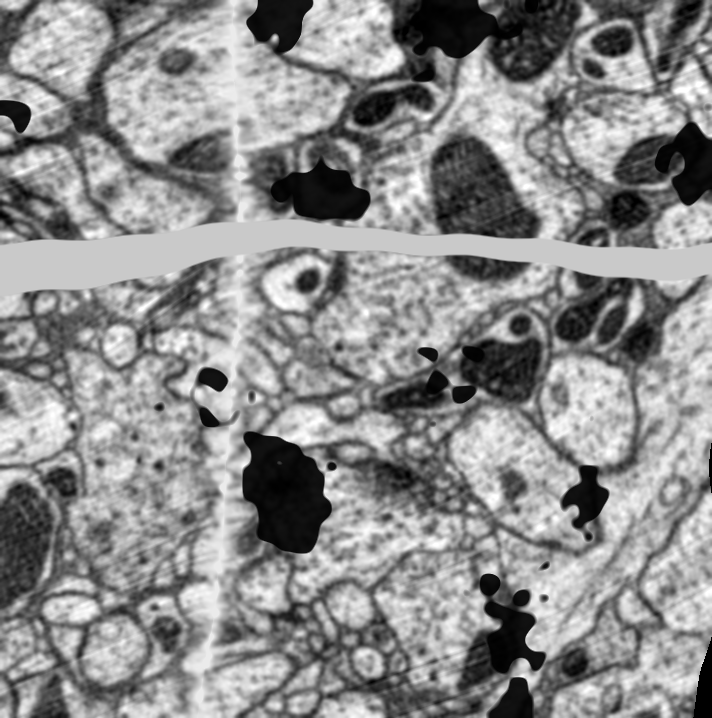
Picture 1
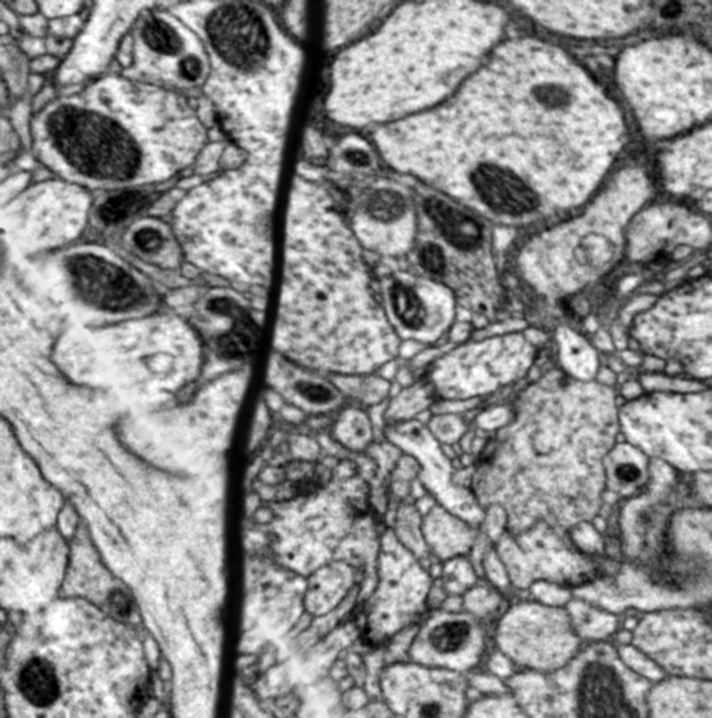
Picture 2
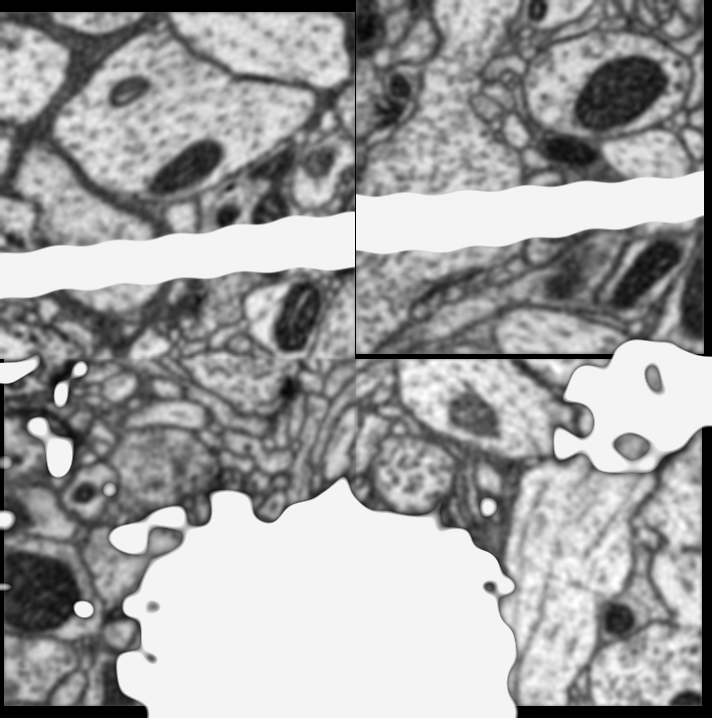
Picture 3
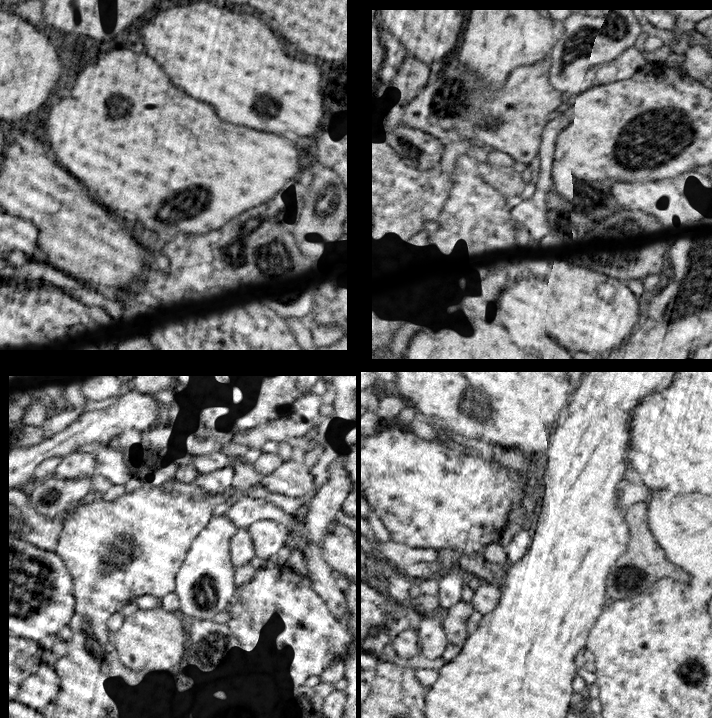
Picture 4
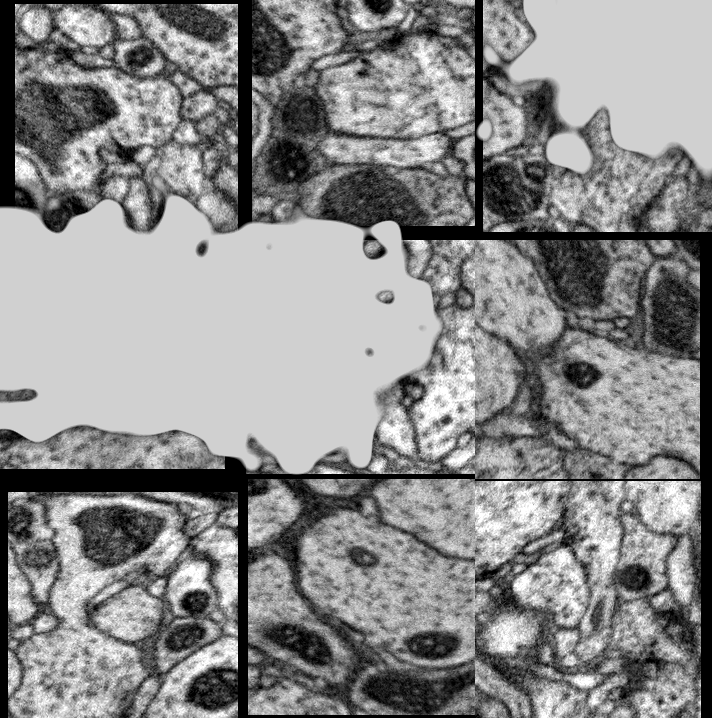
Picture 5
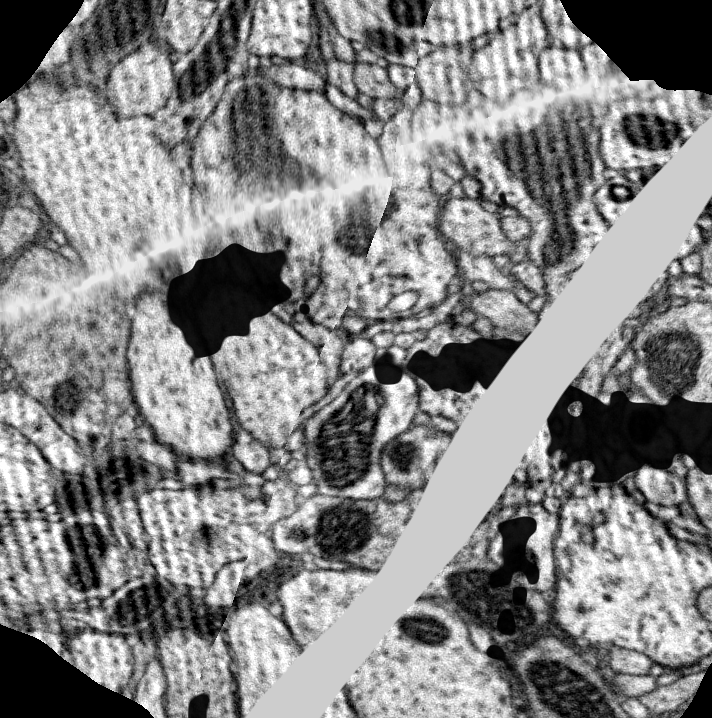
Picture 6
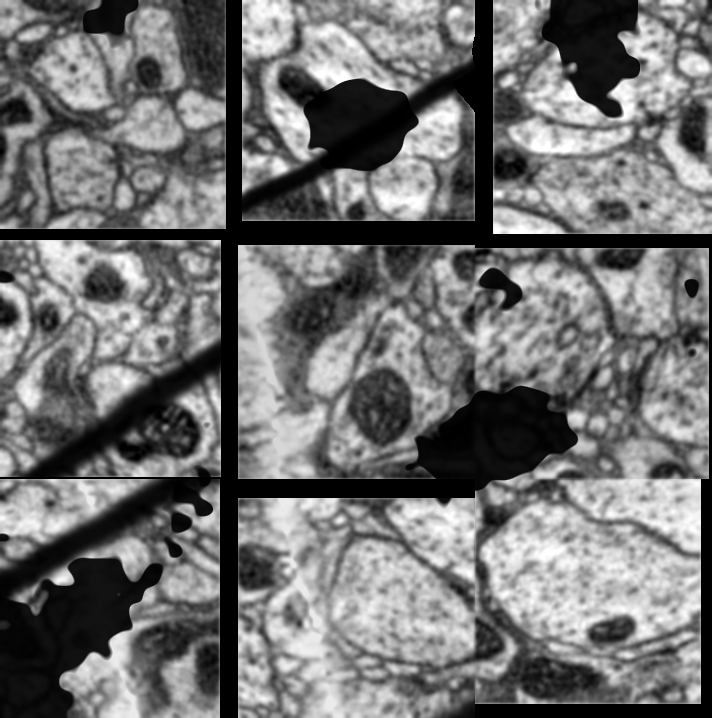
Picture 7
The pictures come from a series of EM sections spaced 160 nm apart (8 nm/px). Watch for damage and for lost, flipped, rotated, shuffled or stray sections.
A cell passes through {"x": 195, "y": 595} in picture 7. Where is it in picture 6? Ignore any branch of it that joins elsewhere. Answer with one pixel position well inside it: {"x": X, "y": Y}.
{"x": 375, "y": 81}

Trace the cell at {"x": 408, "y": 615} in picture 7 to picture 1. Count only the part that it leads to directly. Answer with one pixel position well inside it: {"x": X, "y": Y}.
{"x": 517, "y": 477}

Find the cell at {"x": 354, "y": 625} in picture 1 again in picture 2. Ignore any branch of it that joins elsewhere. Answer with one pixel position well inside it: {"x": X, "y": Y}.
{"x": 328, "y": 587}

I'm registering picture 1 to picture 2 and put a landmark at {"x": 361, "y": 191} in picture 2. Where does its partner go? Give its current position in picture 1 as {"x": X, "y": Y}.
{"x": 361, "y": 147}

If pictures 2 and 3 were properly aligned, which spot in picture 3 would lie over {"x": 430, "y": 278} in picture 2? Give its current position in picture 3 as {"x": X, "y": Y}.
{"x": 274, "y": 294}

